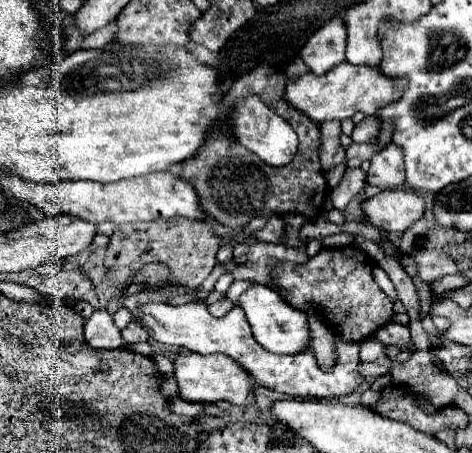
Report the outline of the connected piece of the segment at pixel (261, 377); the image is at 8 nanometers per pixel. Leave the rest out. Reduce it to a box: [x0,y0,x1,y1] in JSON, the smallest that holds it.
[137,302,363,402]

